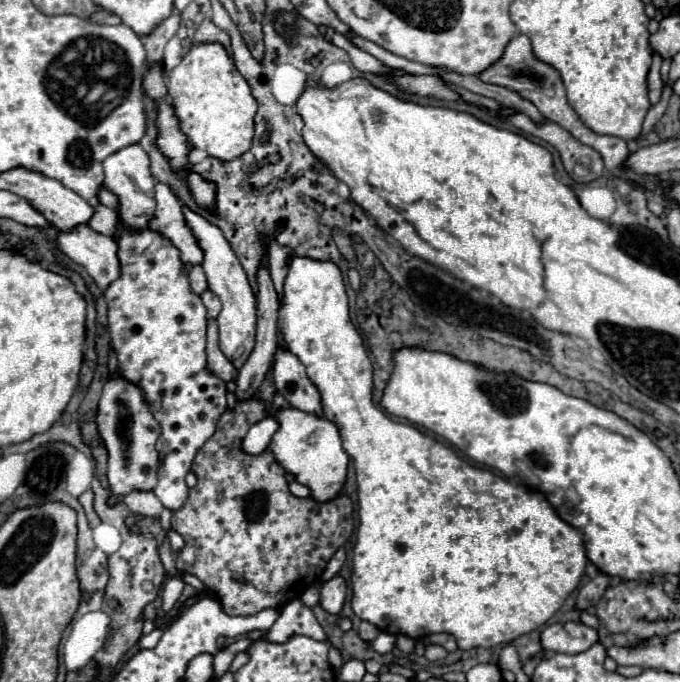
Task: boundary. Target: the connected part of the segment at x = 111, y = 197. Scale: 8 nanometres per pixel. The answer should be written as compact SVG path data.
M101 187L99 193L97 193L97 197L99 197L99 203L101 203L101 205L105 205L105 207L113 209L115 213L119 213L119 197L117 197L113 191Z

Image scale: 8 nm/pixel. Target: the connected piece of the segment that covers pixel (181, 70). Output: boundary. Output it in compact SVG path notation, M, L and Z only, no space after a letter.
M221 43L193 45L181 63L167 73L165 81L181 129L193 147L205 149L221 161L231 161L249 151L257 101Z

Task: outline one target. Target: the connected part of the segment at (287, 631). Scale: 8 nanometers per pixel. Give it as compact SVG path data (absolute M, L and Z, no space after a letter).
M299 599L287 603L281 609L279 619L273 623L273 627L269 629L269 635L265 637L267 641L273 643L283 643L293 635L307 635L313 637L315 641L327 641L327 635L323 631L323 627L317 623L313 611L309 607L305 607Z

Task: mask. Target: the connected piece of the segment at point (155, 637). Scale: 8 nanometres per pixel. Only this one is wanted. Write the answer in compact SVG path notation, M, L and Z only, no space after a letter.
M155 629L155 631L149 633L149 635L143 635L143 637L139 639L139 649L143 651L143 649L151 649L151 647L155 647L155 645L159 643L161 635L163 635L161 629Z

